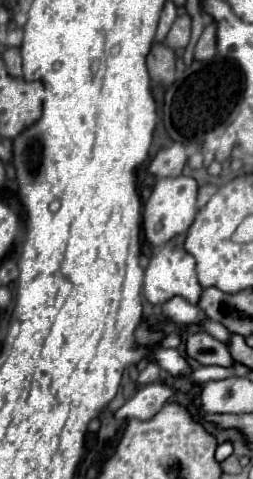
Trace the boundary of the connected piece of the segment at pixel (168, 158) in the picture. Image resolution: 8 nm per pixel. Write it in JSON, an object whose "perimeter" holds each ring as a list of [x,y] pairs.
{"perimeter":[[[174,143],[172,147],[166,147],[158,151],[158,155],[150,163],[150,173],[156,175],[156,179],[162,177],[178,177],[188,161],[186,147],[182,143]]]}

